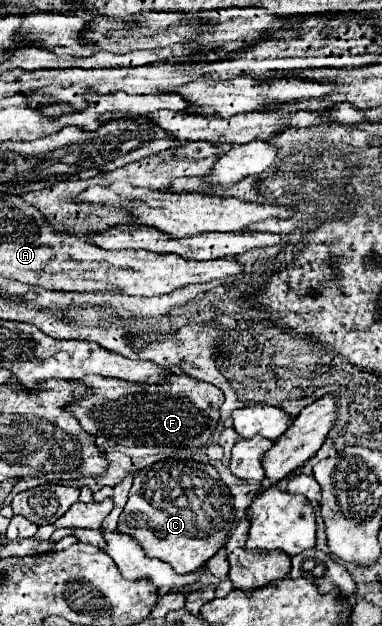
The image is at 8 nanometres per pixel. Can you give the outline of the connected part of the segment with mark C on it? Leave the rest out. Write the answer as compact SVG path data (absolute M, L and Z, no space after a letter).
M160 460L148 468L136 472L128 502L120 514L118 530L130 534L144 548L148 558L158 558L172 566L176 574L188 574L206 564L228 540L236 522L236 510L232 504L230 488L220 480L214 466L196 460Z

